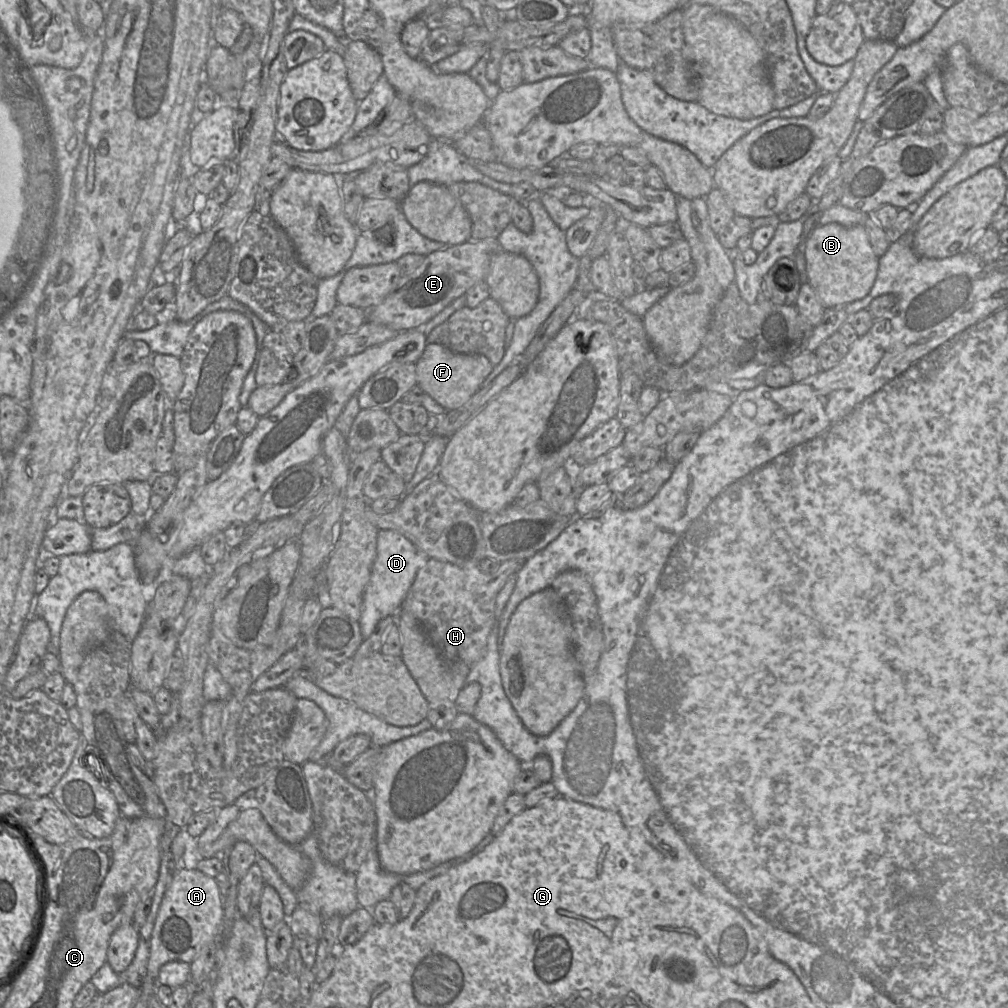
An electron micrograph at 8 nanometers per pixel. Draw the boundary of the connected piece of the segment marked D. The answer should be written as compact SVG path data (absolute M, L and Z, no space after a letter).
M379 530L377 535L376 558L372 566L370 580L365 588L362 613L359 622L363 639L368 638L380 620L396 615L415 579L429 556L415 546L401 533L391 530Z

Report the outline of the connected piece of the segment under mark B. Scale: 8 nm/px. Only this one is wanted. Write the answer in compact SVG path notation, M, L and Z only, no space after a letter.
M839 223L816 226L807 238L804 256L808 282L825 309L843 307L868 295L876 280L880 259L865 226Z

